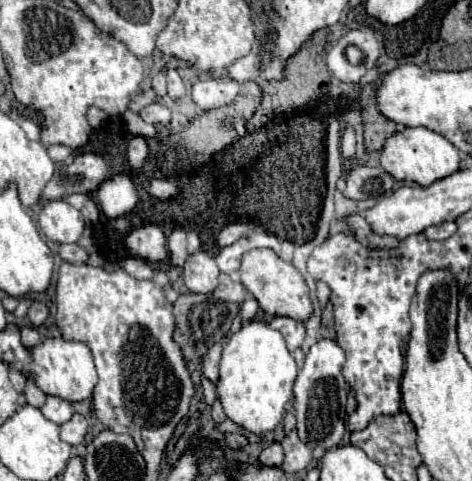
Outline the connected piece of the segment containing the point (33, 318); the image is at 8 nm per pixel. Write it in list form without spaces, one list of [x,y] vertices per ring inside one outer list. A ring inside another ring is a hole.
[[[34,302],[28,310],[28,320],[32,326],[40,326],[48,318],[48,314],[50,314],[50,310],[44,302]]]

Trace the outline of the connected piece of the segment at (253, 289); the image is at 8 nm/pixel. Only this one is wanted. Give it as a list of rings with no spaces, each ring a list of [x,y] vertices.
[[[272,248],[248,250],[240,258],[240,280],[244,288],[258,300],[260,308],[270,316],[290,316],[294,320],[306,320],[312,314],[312,302],[308,298],[308,286],[300,272],[284,262]]]

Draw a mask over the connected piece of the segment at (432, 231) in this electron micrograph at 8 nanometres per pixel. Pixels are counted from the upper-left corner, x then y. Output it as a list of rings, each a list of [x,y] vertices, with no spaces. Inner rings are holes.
[[[446,222],[446,224],[440,224],[440,226],[430,226],[430,228],[426,228],[424,230],[424,234],[426,234],[426,238],[430,238],[430,240],[446,240],[446,238],[450,238],[454,232],[456,232],[456,224],[454,222]]]

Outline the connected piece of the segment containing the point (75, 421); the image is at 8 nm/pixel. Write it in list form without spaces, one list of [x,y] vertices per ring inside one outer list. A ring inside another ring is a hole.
[[[74,414],[68,422],[64,422],[62,426],[62,432],[60,432],[60,438],[72,446],[78,446],[80,442],[84,442],[84,436],[86,436],[86,428],[88,428],[88,422],[82,414]]]

